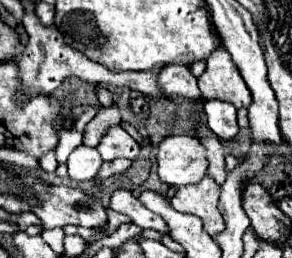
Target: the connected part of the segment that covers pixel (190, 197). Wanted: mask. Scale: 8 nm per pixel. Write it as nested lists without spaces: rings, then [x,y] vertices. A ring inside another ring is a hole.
[[[207,174],[197,184],[181,186],[173,196],[171,206],[179,212],[189,212],[199,216],[203,220],[205,232],[213,236],[225,228],[225,222],[217,210],[219,194],[221,194],[221,186]]]

